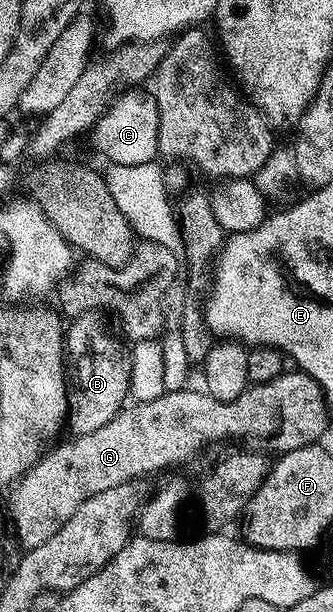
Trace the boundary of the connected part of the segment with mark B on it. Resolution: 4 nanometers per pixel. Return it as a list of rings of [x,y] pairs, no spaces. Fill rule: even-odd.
[[[100,311],[87,312],[74,317],[66,327],[64,335],[64,353],[68,371],[67,428],[75,428],[77,436],[91,434],[113,419],[124,407],[130,393],[131,360],[128,351],[107,330],[106,317]]]

